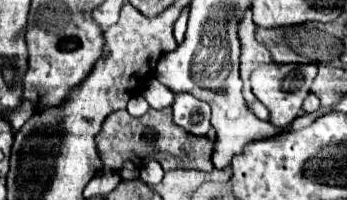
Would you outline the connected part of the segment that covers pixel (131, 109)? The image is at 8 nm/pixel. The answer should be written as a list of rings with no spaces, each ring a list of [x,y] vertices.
[[[132,97],[127,103],[126,110],[132,117],[141,117],[150,109],[150,105],[146,103],[146,99],[140,97]]]

